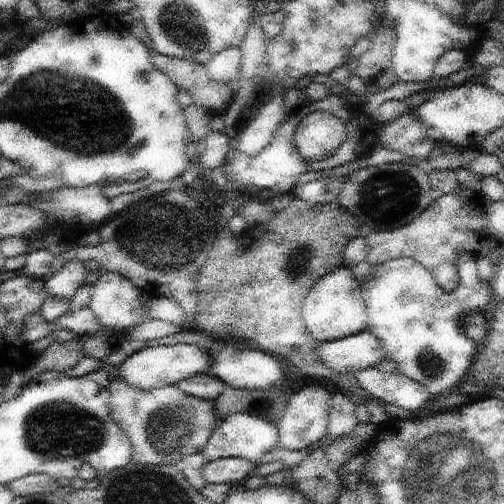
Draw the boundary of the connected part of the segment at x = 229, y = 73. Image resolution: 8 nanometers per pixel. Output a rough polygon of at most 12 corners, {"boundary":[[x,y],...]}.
{"boundary":[[228,47],[207,64],[219,83],[236,85],[242,51]]}

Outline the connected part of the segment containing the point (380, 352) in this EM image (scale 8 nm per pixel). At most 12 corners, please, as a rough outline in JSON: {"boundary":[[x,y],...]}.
{"boundary":[[368,329],[317,343],[320,360],[336,375],[390,360]]}

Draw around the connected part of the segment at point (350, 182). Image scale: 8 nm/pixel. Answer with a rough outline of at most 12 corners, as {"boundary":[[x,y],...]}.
{"boundary":[[386,162],[347,178],[338,202],[392,231],[434,202],[424,166]]}

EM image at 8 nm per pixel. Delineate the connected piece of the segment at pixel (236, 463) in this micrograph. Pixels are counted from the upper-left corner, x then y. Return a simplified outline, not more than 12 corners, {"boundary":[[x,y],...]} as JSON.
{"boundary":[[220,458],[206,464],[208,484],[234,487],[256,474],[246,458]]}

